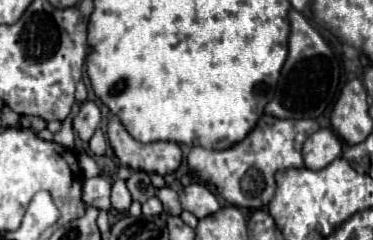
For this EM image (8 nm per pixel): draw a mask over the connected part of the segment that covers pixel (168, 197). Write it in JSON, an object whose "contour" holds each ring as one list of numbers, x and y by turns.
{"contour":[[163,187,163,189,157,189,157,197,159,201,163,203,163,211,169,213,169,215,179,215,183,209,181,209,181,203,179,203,179,197,173,189,169,187]]}

